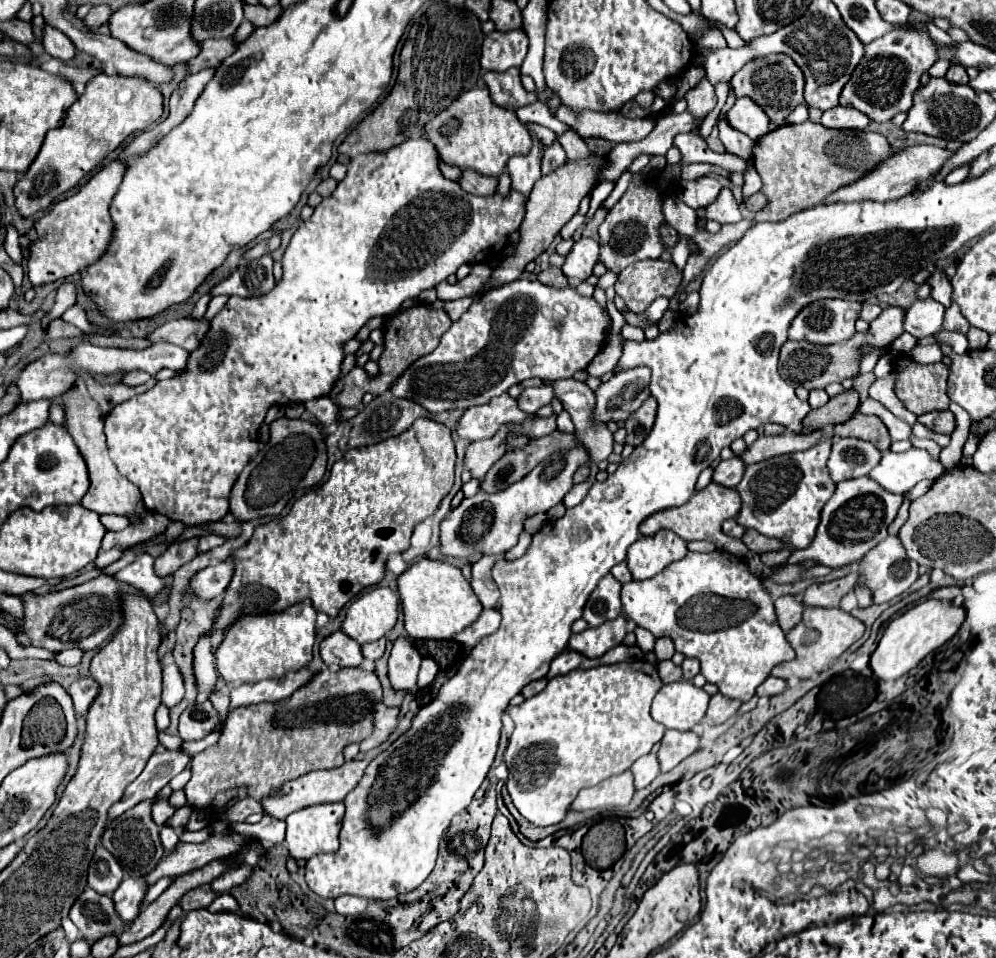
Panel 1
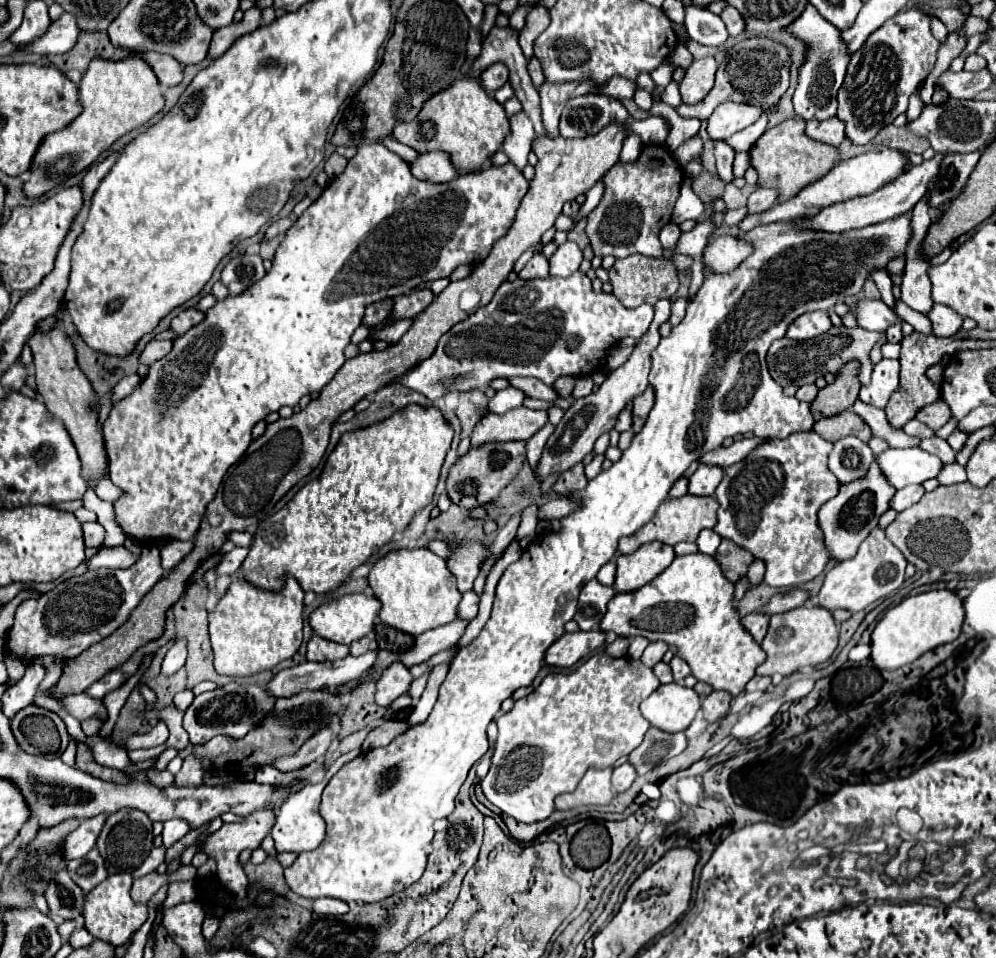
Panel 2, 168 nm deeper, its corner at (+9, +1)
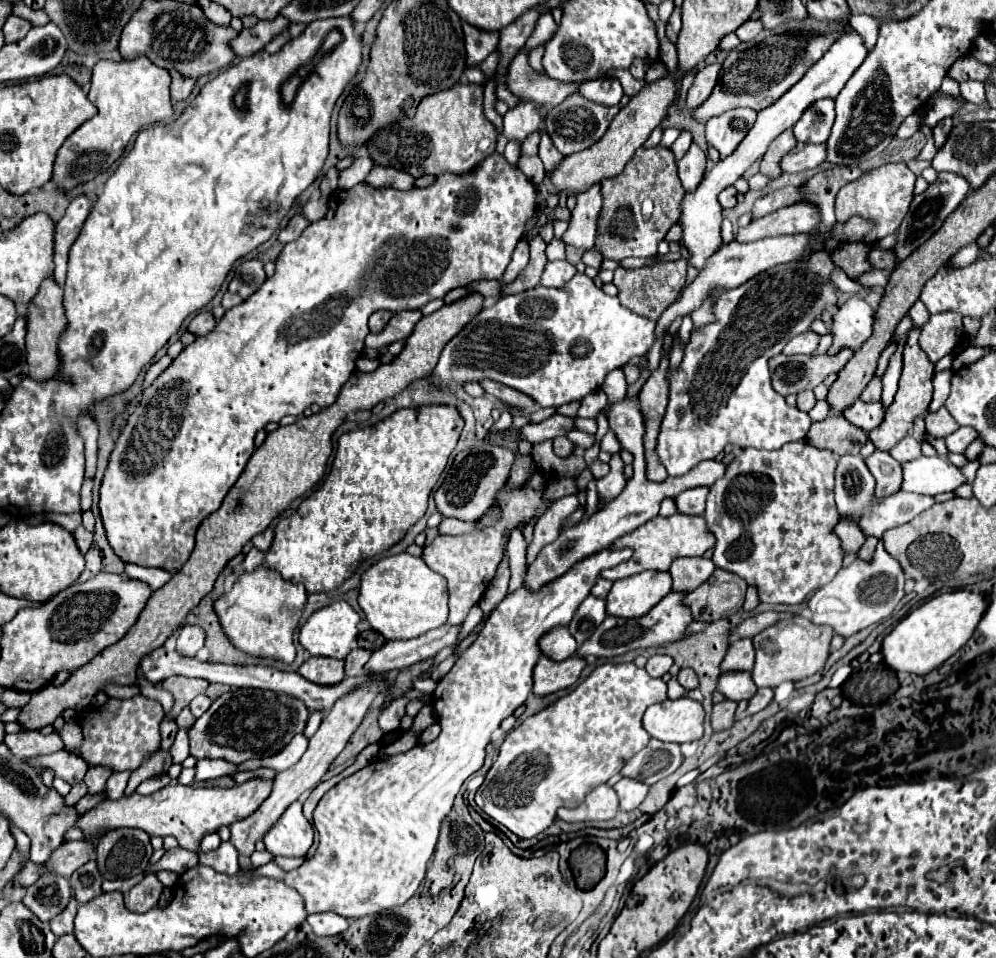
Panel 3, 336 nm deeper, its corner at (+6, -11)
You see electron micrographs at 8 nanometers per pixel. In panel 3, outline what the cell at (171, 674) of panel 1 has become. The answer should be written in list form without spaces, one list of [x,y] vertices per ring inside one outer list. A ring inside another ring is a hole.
[[[184,625],[178,635],[176,651],[184,657],[196,657],[196,653],[202,649],[202,645],[204,645],[204,631],[200,631],[200,627]]]

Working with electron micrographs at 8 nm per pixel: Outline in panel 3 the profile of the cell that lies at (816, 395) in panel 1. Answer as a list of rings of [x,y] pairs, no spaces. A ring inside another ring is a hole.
[[[802,391],[798,393],[798,409],[800,411],[810,411],[816,405],[816,397],[812,391]]]

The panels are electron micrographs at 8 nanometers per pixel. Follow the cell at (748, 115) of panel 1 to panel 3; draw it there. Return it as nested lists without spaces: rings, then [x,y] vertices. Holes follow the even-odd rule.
[[[732,109],[724,115],[712,117],[706,123],[708,145],[716,147],[720,151],[720,157],[728,157],[746,137],[754,121],[756,121],[756,111],[752,109]]]

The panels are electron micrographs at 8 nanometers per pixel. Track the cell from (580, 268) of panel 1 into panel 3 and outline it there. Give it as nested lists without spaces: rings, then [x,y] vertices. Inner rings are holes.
[[[550,261],[542,275],[544,287],[564,287],[576,275],[576,267],[568,261]]]

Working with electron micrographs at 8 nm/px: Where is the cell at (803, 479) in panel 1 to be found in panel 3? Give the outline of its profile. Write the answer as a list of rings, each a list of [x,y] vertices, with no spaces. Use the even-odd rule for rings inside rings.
[[[808,441],[786,443],[778,451],[766,451],[766,449],[742,449],[742,451],[738,451],[734,461],[728,465],[728,471],[726,471],[724,479],[718,479],[710,487],[710,495],[708,495],[708,503],[706,503],[706,513],[704,513],[706,521],[708,521],[708,529],[716,535],[716,547],[714,547],[714,557],[712,557],[716,567],[732,571],[732,573],[740,575],[742,579],[746,579],[748,585],[758,587],[762,603],[788,603],[788,605],[802,603],[810,593],[814,593],[820,587],[828,585],[836,577],[836,573],[840,571],[842,557],[844,557],[840,541],[836,539],[836,535],[832,535],[832,527],[840,519],[840,515],[836,511],[836,503],[834,503],[834,469],[836,469],[836,463],[838,463],[838,459],[836,459],[836,455],[832,451],[816,449]]]

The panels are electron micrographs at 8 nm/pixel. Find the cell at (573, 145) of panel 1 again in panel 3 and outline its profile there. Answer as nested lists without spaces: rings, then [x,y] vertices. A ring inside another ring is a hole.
[[[596,79],[582,83],[578,87],[578,93],[600,105],[618,105],[624,95],[624,89],[616,79]]]

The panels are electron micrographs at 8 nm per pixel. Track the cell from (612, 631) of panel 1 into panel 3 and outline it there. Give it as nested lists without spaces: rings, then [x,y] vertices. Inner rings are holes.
[[[572,655],[564,661],[554,661],[550,657],[542,657],[540,663],[536,663],[534,671],[534,693],[536,695],[548,695],[560,689],[566,689],[574,685],[586,667],[586,659]]]

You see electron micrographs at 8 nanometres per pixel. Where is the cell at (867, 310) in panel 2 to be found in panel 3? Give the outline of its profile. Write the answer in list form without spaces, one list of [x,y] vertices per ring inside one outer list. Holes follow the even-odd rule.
[[[850,297],[834,313],[832,321],[834,343],[828,351],[838,351],[842,345],[854,349],[862,347],[866,339],[872,335],[872,327],[874,327],[872,307],[860,297]]]

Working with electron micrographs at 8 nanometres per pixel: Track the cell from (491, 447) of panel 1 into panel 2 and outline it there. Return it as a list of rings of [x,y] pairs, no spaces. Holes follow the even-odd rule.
[[[517,407],[503,415],[489,413],[481,419],[471,435],[471,445],[479,447],[489,441],[527,441],[547,423],[545,409],[527,409]]]

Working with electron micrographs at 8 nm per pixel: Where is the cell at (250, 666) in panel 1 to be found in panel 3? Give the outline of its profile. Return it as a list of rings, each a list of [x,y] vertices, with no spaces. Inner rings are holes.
[[[258,567],[252,573],[242,573],[232,591],[224,593],[214,603],[214,611],[220,619],[222,631],[238,651],[252,657],[278,659],[290,665],[296,659],[294,633],[298,629],[306,597],[308,593],[304,585],[294,585],[284,581],[276,571]]]

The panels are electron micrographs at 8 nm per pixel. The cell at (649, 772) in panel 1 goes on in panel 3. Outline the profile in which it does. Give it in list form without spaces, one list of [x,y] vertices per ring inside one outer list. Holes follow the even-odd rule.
[[[620,779],[616,785],[614,785],[614,791],[620,799],[620,809],[622,811],[632,811],[636,809],[642,799],[646,797],[648,793],[648,785],[646,783],[640,783],[636,779]]]

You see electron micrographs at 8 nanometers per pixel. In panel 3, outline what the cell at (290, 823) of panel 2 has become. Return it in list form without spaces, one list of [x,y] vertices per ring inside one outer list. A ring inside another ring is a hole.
[[[296,801],[284,811],[280,821],[262,839],[272,855],[304,857],[314,843],[314,827],[302,813],[302,803]]]

